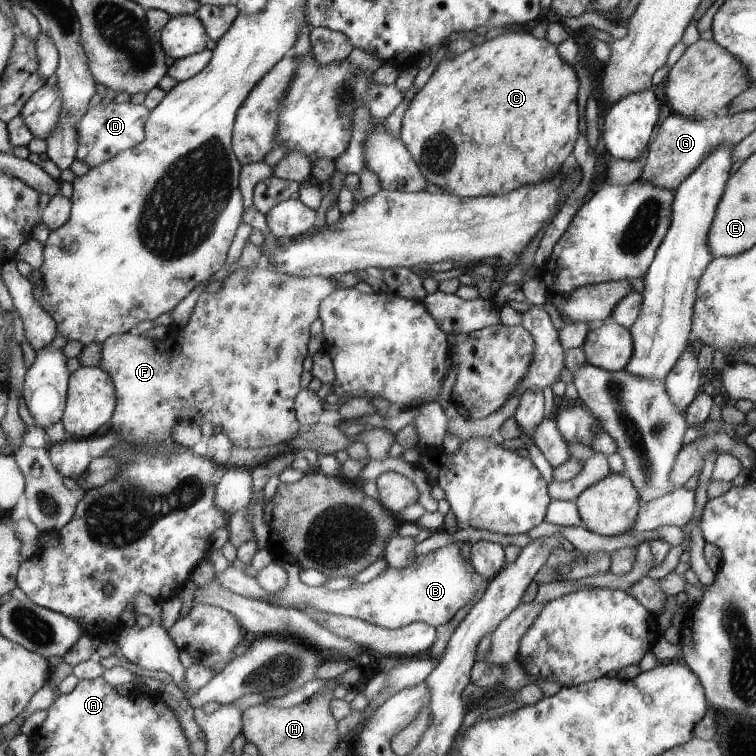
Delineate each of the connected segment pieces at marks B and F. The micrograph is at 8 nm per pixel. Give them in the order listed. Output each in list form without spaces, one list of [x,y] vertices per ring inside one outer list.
[[[458,542],[417,556],[402,569],[390,566],[370,582],[360,584],[358,588],[350,587],[340,591],[328,590],[324,586],[307,586],[300,580],[301,569],[296,564],[284,563],[283,568],[289,574],[288,583],[278,592],[272,592],[272,596],[264,602],[300,611],[310,606],[336,616],[360,618],[368,624],[390,630],[408,626],[412,622],[424,622],[436,628],[451,622],[460,609],[469,602],[476,604],[484,596],[489,583],[476,572],[470,560],[464,560]]]
[[[266,265],[252,268],[252,270],[244,270],[238,268],[232,272],[232,276],[228,276],[223,280],[222,288],[218,292],[210,294],[210,292],[202,292],[198,297],[198,302],[194,308],[188,324],[181,328],[173,324],[170,332],[162,340],[154,340],[152,338],[142,338],[142,336],[132,336],[130,333],[116,334],[110,336],[102,344],[102,360],[100,360],[99,368],[106,370],[112,380],[115,381],[116,393],[118,394],[118,403],[115,406],[115,415],[111,417],[108,423],[109,429],[114,430],[116,434],[124,436],[126,444],[146,444],[146,442],[165,442],[172,440],[172,428],[183,420],[190,420],[199,426],[204,422],[212,423],[215,426],[222,426],[222,431],[230,438],[232,445],[236,448],[250,448],[256,450],[258,448],[268,448],[268,446],[278,446],[288,440],[292,440],[292,436],[296,436],[299,432],[300,424],[298,414],[295,410],[295,400],[298,398],[302,386],[300,386],[300,374],[302,374],[302,362],[308,354],[308,338],[310,338],[310,326],[312,322],[318,318],[318,306],[320,300],[330,296],[332,292],[337,291],[336,282],[339,276],[335,277],[298,277],[285,274],[274,268],[267,268]]]

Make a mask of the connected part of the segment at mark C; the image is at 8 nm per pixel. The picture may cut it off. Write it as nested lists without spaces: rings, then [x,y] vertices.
[[[509,31],[496,36],[492,40],[486,40],[481,45],[470,48],[460,56],[456,56],[454,60],[443,60],[430,77],[430,80],[424,85],[424,88],[418,91],[414,100],[410,102],[406,114],[404,114],[402,130],[400,130],[401,142],[412,154],[412,158],[418,164],[426,181],[439,186],[443,192],[458,197],[475,198],[492,194],[504,194],[504,192],[510,192],[510,190],[515,190],[524,184],[538,184],[542,180],[548,180],[548,178],[552,178],[554,174],[560,172],[564,160],[570,156],[570,152],[574,148],[574,142],[580,136],[578,134],[580,132],[578,130],[580,118],[578,118],[578,104],[576,104],[580,86],[578,86],[578,76],[576,76],[574,66],[560,56],[559,46],[550,42],[550,40],[534,38],[532,34],[524,31]]]

